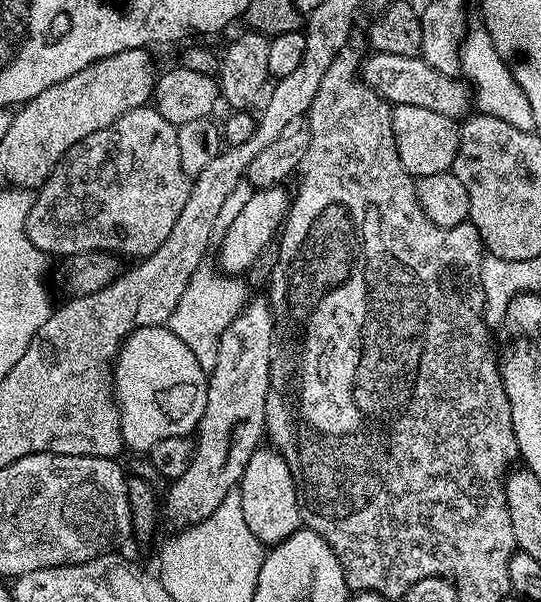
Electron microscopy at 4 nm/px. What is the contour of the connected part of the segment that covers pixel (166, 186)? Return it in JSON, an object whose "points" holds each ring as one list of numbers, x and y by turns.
{"points":[[145,105,122,113,122,117,106,125,106,129,98,129,98,133,90,133,90,137,82,137,78,145,74,145,56,162,56,166,49,171,46,181,35,192,32,208,26,217,28,240,49,257,55,257,55,255,67,257,87,251,111,251,121,256,133,255,133,260,139,261,145,259,150,253,154,253,154,249,158,249,166,241,166,237,170,237,170,229,174,229,174,221,178,221,178,213,182,213,182,208,186,205,192,188,192,179,186,173,182,173,182,161,178,158,176,128,176,125,166,121,166,118,162,117,152,105]]}

